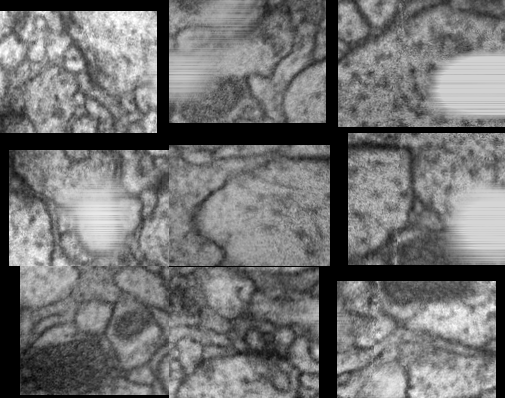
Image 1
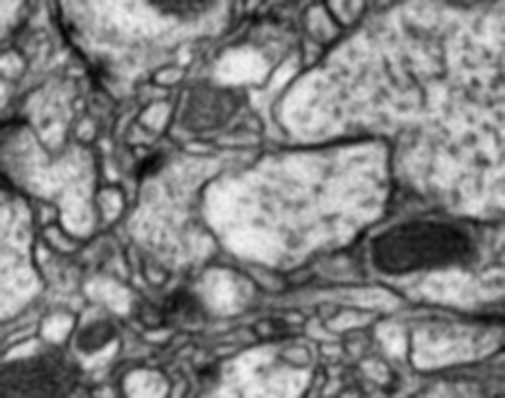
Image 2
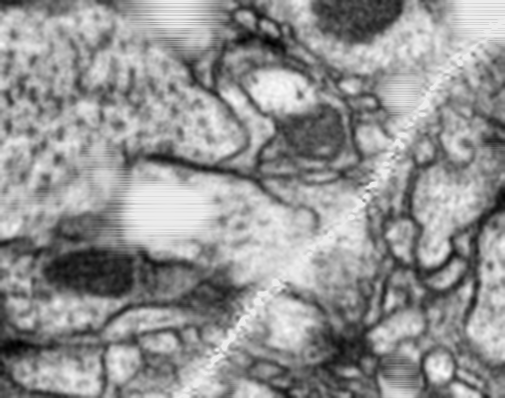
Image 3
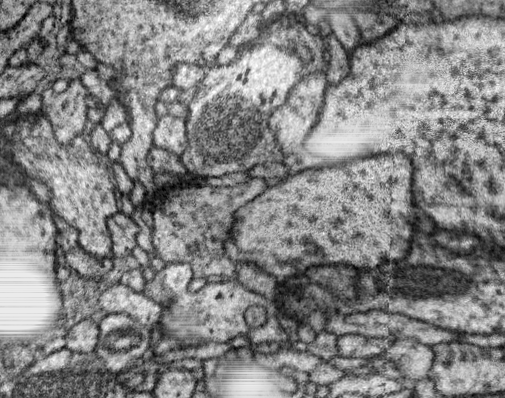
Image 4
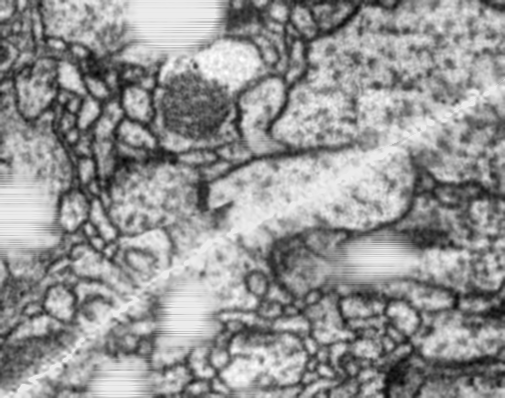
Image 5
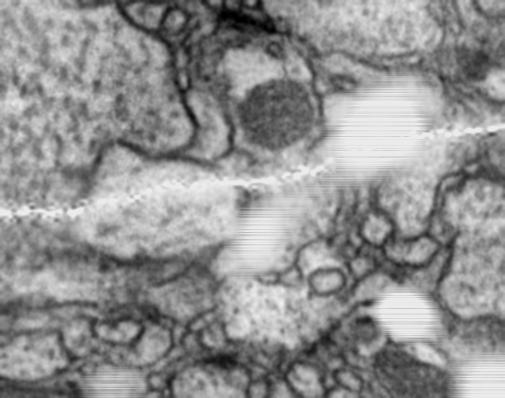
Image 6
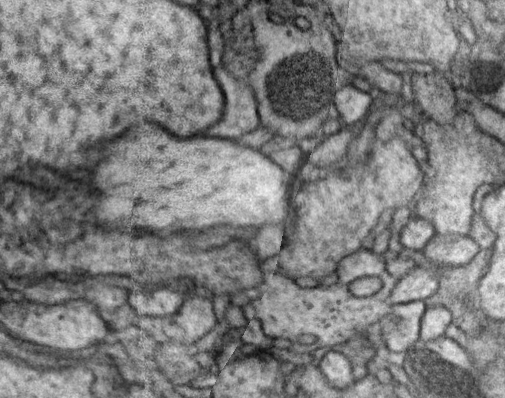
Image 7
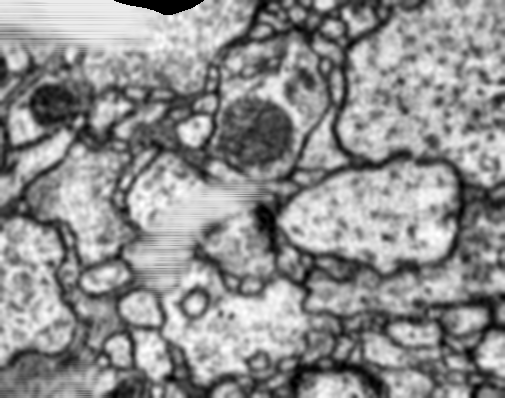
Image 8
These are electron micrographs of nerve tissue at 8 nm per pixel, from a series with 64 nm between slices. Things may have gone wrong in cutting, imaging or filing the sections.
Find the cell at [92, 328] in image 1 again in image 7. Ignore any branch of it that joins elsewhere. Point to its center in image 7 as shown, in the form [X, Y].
[435, 320]

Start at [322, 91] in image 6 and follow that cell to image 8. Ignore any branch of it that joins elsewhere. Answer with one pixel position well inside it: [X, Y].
[211, 102]

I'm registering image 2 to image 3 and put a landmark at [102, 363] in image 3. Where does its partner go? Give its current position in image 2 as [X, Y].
[411, 335]

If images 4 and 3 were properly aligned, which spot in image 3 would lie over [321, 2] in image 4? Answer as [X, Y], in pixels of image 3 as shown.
[223, 16]

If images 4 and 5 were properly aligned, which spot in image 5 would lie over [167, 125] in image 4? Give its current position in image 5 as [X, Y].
[134, 98]

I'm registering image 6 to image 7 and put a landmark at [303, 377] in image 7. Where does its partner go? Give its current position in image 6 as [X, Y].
[268, 389]

